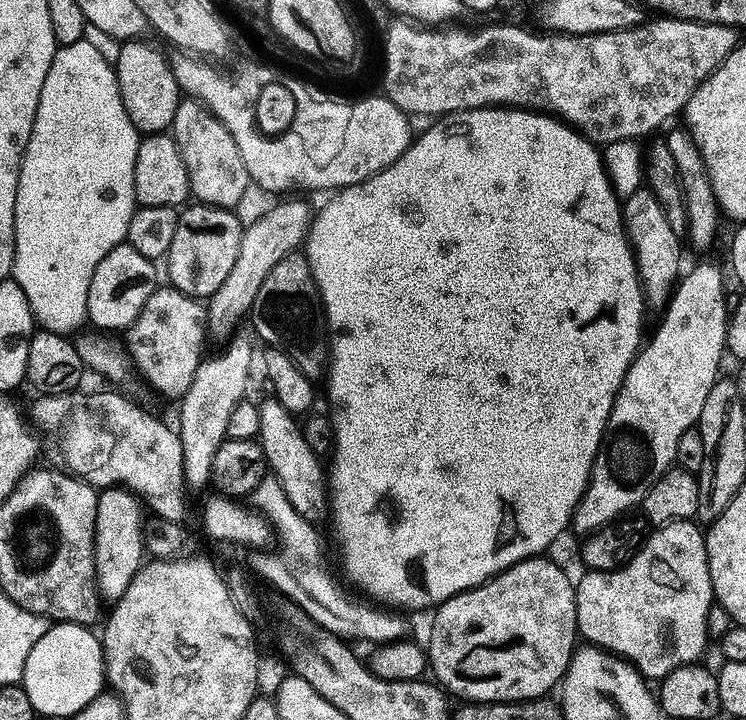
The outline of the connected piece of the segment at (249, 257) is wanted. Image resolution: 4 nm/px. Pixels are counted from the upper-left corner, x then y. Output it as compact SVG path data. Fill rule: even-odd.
M292 200L289 204L280 204L277 208L270 209L261 220L245 227L242 250L238 250L238 263L234 265L230 278L226 278L222 290L218 290L218 294L207 305L208 330L213 337L233 335L231 332L239 326L240 319L243 316L245 319L251 313L267 275L283 259L299 253L305 247L313 219L314 208L300 200Z

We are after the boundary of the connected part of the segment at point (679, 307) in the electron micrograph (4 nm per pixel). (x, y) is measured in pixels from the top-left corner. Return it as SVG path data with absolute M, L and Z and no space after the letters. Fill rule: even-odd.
M700 264L687 276L688 273L672 293L672 299L663 311L664 321L660 329L653 336L651 333L650 339L643 345L616 399L604 446L592 468L588 489L572 517L571 527L574 532L576 528L577 534L583 538L615 525L623 517L620 516L623 512L632 512L635 508L637 511L643 505L646 494L650 494L656 483L679 461L682 438L700 424L699 420L705 419L710 390L714 390L717 380L721 379L720 363L726 360L730 315L730 300L728 304L728 296L724 293L724 272L716 264Z

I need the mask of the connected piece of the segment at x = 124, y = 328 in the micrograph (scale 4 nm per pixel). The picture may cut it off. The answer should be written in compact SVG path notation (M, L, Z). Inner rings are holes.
M126 242L110 250L110 254L102 258L102 266L94 270L94 282L90 282L88 319L91 327L107 334L124 334L133 328L142 310L146 310L146 302L150 302L157 288L161 287L162 280L156 268L153 261L142 258L142 254Z

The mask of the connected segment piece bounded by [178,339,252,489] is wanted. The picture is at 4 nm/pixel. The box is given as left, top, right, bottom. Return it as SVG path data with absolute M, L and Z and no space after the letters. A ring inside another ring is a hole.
M233 339L221 356L205 359L188 393L182 397L178 431L184 451L184 471L189 485L200 488L212 480L214 458L224 441L229 439L228 427L234 410L249 395L248 379L252 376L252 344L248 340Z

